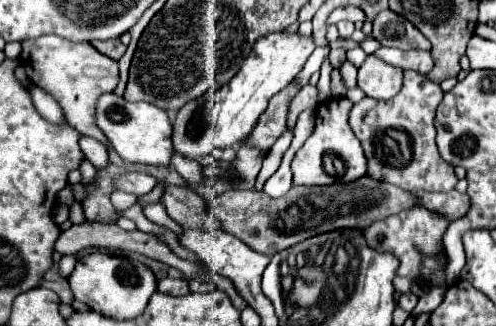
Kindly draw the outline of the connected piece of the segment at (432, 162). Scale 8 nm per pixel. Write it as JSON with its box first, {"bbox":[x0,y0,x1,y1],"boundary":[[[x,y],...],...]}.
{"bbox":[349,71,457,193],"boundary":[[[405,71],[403,89],[389,101],[363,97],[353,105],[349,125],[367,157],[367,175],[393,183],[403,191],[447,193],[457,185],[453,167],[445,163],[435,145],[435,109],[443,99],[439,85],[425,79],[423,73]]]}

